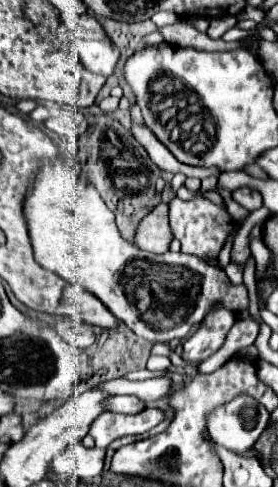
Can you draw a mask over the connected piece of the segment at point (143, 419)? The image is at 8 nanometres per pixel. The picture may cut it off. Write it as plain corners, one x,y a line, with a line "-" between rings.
145,408
139,414
105,412
93,420
93,424
89,426
89,434
93,436
97,448
107,448
115,438
127,436
127,434
149,432
165,418
167,414
161,408

